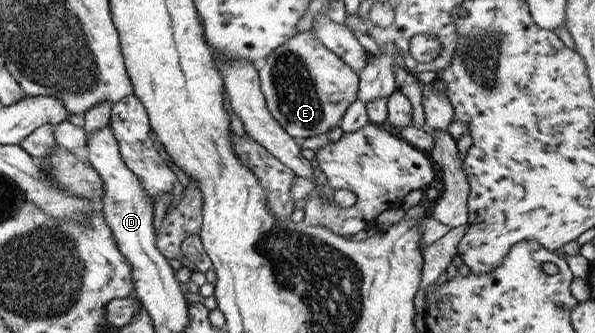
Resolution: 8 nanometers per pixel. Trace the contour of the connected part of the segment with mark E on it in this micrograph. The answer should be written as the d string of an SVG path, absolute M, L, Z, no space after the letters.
M309 31L295 33L257 66L259 86L271 117L293 140L317 136L337 126L357 97L358 73L325 48Z

